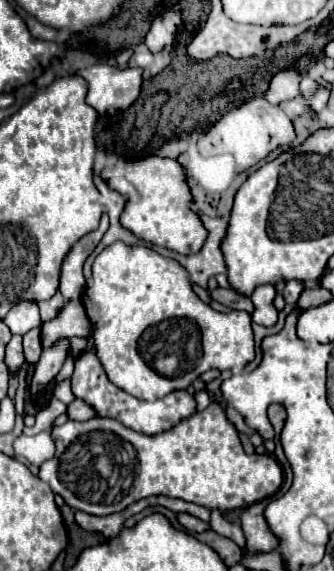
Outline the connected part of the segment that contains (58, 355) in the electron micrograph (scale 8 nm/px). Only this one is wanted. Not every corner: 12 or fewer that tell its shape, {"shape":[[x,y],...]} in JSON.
{"shape":[[70,339],[42,351],[30,385],[32,399],[46,387],[68,357]]}

